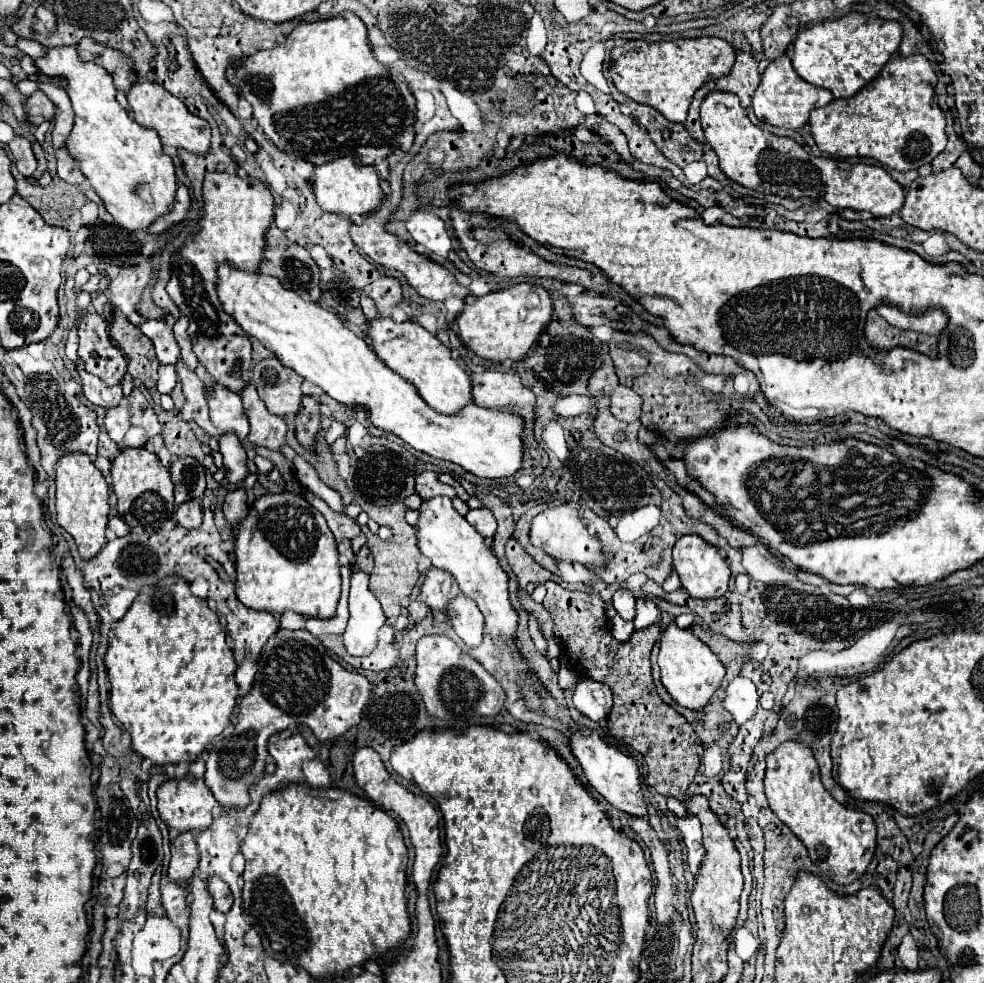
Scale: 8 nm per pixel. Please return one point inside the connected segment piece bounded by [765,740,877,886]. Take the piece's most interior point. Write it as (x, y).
(841, 842)

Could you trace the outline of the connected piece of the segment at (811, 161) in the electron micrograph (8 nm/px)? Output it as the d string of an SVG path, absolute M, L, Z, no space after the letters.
M713 90L711 94L707 94L701 104L701 124L703 124L703 132L707 136L707 142L711 144L711 148L715 150L715 154L719 158L719 168L731 180L735 180L737 184L741 184L745 188L753 188L753 190L761 190L763 194L777 194L777 196L785 196L785 198L803 198L803 196L813 198L813 200L823 198L831 206L851 208L851 210L867 210L877 218L897 214L905 204L905 192L903 192L901 184L897 184L881 166L851 164L845 160L811 156L795 140L775 136L775 134L765 132L765 130L757 128L755 124L751 124L751 120L747 118L745 110L739 104L739 96L735 96L735 94L727 94L727 92L723 94L719 90Z

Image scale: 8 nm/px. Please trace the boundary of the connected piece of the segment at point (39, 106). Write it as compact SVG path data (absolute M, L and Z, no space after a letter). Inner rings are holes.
M39 90L25 100L25 114L33 126L39 126L41 122L51 122L55 118L57 106Z

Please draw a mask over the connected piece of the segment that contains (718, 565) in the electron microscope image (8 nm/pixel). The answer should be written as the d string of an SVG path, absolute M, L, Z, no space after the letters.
M687 534L687 536L679 538L677 544L673 546L673 568L679 574L683 588L693 598L715 600L715 598L721 598L727 592L731 570L729 570L725 558L721 558L721 554L717 552L715 546L707 544L703 538L699 538L695 534Z

